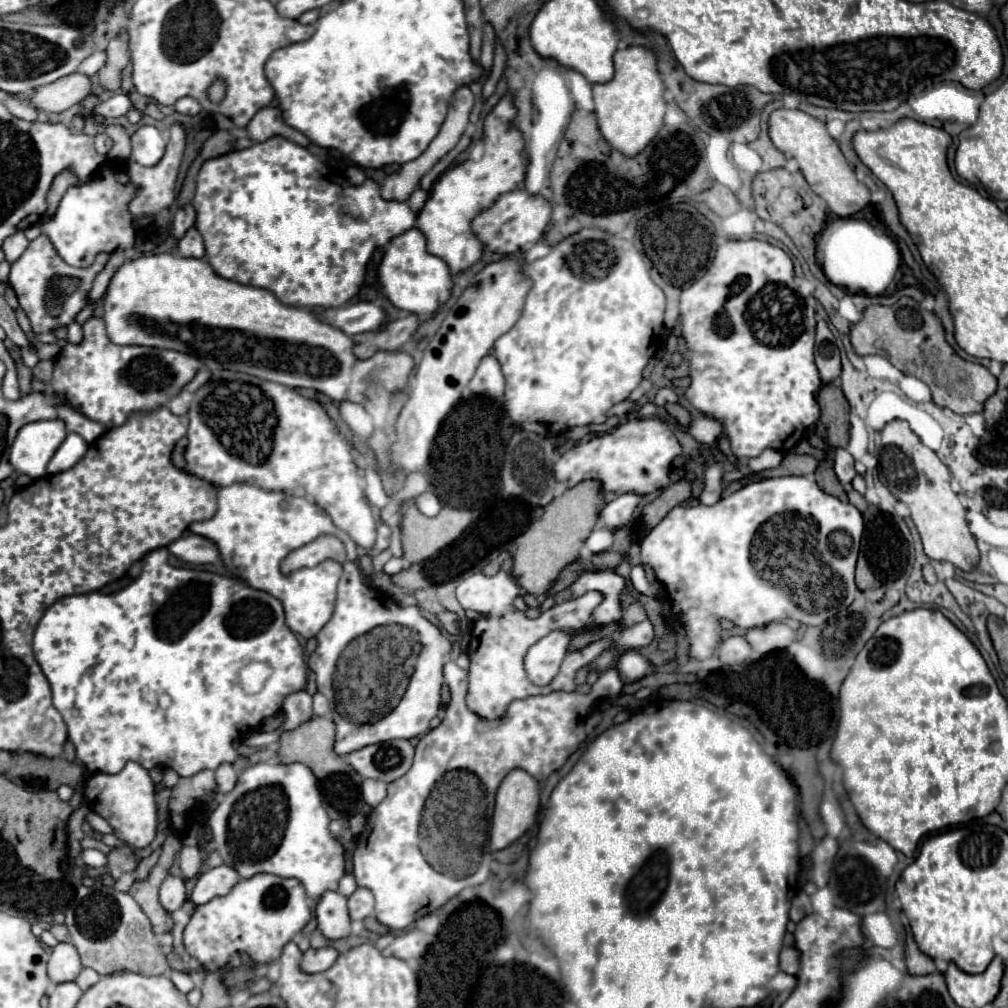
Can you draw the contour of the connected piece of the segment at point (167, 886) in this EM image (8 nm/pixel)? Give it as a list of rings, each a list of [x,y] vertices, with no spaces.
[[[166,877],[166,881],[160,887],[160,905],[172,913],[176,909],[180,909],[186,901],[186,883],[182,877]]]

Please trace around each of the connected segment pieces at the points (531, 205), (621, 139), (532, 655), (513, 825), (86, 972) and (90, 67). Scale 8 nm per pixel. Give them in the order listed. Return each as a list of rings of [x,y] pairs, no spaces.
[[[524,189],[510,191],[500,195],[488,209],[482,209],[472,219],[472,233],[482,241],[482,245],[494,253],[510,255],[520,251],[526,243],[534,243],[542,239],[548,223],[550,223],[550,203],[544,197],[530,195]]]
[[[628,47],[616,51],[614,67],[616,73],[612,81],[604,85],[592,85],[596,105],[594,115],[602,137],[610,145],[626,157],[636,157],[640,151],[646,149],[646,145],[656,137],[662,127],[666,113],[666,101],[662,97],[664,83],[658,75],[656,57],[646,47]]]
[[[554,629],[528,649],[524,657],[524,667],[532,683],[548,685],[556,677],[560,663],[568,651],[570,639],[572,639],[572,633]]]
[[[520,769],[510,771],[498,791],[496,791],[496,807],[494,807],[494,815],[492,815],[492,831],[490,831],[490,849],[492,851],[500,851],[504,847],[508,847],[512,841],[516,841],[518,837],[522,837],[534,823],[536,819],[536,809],[538,809],[538,783]]]
[[[82,969],[82,973],[78,975],[76,979],[76,985],[82,989],[82,991],[88,991],[94,983],[100,981],[100,975],[94,971],[94,969]]]
[[[94,51],[90,57],[86,57],[80,65],[78,65],[78,73],[86,75],[86,77],[92,77],[98,73],[98,69],[104,65],[106,61],[106,53],[104,51]]]

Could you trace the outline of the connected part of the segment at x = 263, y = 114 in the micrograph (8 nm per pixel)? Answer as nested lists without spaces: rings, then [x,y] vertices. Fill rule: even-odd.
[[[264,107],[260,109],[252,121],[246,125],[246,131],[248,131],[248,137],[254,141],[254,143],[260,143],[260,141],[266,141],[274,135],[280,135],[292,143],[298,143],[302,147],[306,147],[310,141],[306,135],[298,133],[296,129],[290,129],[284,121],[282,121],[282,113],[278,107]]]

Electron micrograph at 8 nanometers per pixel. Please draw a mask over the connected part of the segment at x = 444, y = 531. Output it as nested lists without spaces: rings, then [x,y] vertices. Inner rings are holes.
[[[408,503],[408,505],[404,505],[402,513],[404,513],[402,521],[400,521],[402,547],[404,547],[404,557],[408,561],[412,561],[412,563],[420,563],[420,561],[432,557],[436,551],[440,551],[446,545],[450,545],[474,521],[472,511],[456,509],[456,507],[444,507],[436,517],[426,517],[426,515],[422,515],[418,511],[418,507],[414,503]]]

